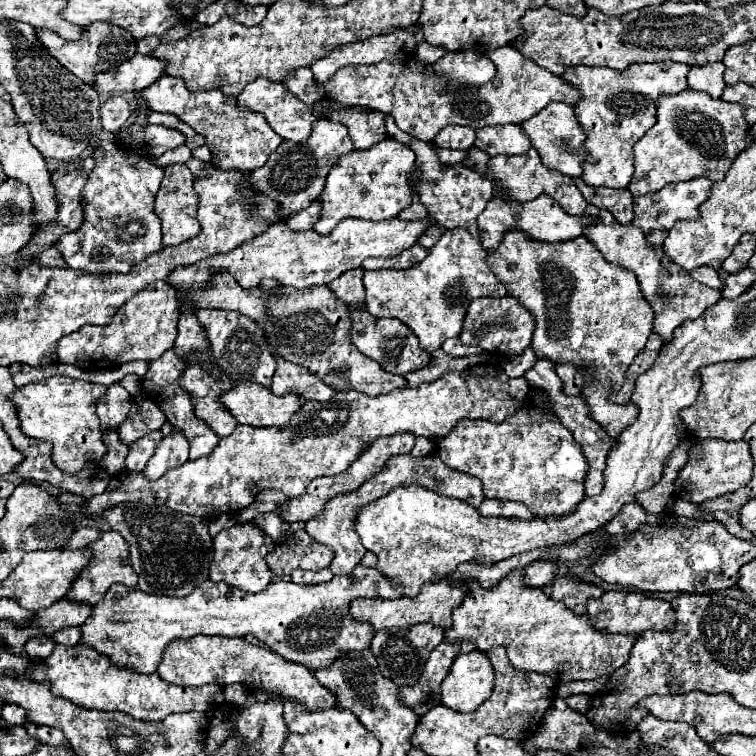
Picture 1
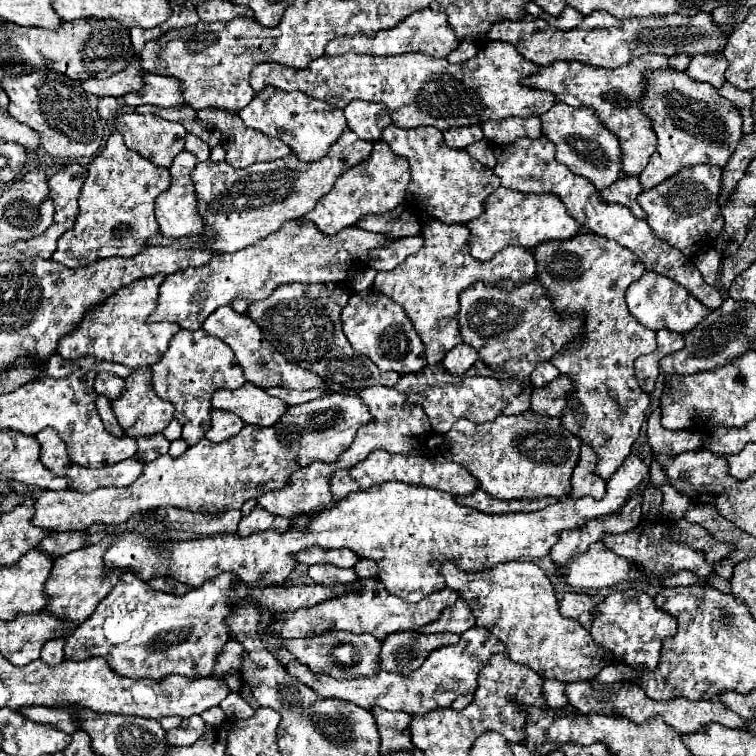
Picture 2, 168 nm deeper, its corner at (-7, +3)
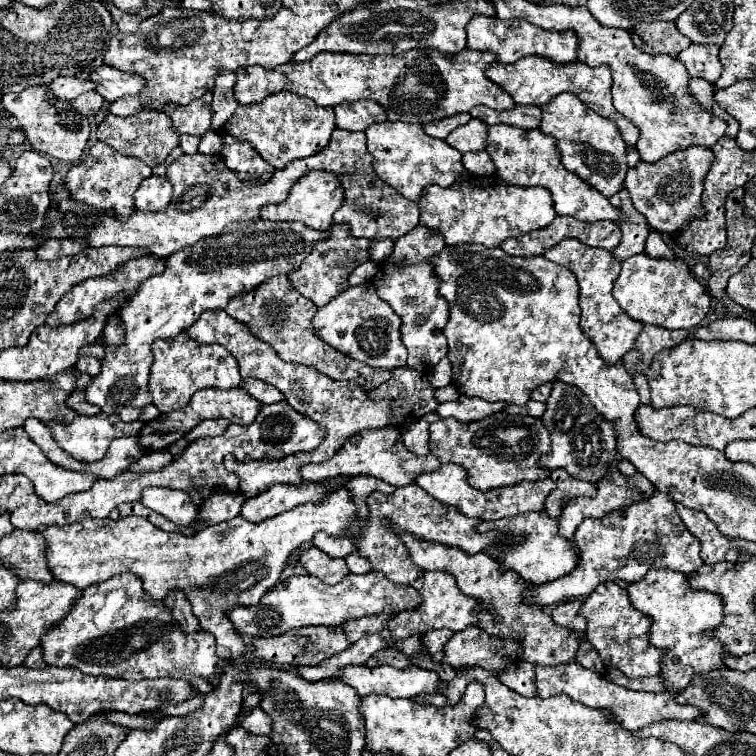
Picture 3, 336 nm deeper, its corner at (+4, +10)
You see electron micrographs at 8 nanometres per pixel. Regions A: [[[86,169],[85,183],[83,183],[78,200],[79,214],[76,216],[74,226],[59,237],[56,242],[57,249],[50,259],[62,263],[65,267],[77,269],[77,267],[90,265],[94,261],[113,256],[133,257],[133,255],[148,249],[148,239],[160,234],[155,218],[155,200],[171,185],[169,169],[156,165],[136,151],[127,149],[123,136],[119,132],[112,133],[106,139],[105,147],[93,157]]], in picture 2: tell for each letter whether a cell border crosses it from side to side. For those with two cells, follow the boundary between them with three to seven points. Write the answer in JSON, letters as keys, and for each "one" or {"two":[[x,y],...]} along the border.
{"A":"one"}

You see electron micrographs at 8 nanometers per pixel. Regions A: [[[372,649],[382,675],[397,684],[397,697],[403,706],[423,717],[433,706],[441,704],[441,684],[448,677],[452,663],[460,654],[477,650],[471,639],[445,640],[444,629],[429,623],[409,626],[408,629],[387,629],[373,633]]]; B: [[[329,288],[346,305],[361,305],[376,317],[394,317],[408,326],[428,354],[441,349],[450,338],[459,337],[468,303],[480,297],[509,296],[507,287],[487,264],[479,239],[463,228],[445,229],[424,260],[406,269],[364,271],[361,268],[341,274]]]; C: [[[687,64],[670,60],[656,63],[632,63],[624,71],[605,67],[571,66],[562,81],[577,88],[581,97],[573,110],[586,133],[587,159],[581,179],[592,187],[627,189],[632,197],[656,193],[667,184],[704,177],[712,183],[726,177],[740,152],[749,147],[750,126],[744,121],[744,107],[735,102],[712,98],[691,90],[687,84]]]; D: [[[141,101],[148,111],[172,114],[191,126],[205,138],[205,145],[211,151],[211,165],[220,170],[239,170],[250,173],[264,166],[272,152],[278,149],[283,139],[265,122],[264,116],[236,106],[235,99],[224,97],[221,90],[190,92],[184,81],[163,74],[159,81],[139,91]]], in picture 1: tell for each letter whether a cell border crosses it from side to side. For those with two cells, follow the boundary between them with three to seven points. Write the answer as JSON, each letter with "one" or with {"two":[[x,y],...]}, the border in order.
{"A":{"two":[[444,638],[425,659],[417,681],[412,685],[400,685],[397,687]]},"B":{"two":[[365,271],[362,275],[364,305]]},"C":{"two":[[687,88],[665,93],[654,101],[655,122],[632,148],[634,171],[627,188]]},"D":"one"}

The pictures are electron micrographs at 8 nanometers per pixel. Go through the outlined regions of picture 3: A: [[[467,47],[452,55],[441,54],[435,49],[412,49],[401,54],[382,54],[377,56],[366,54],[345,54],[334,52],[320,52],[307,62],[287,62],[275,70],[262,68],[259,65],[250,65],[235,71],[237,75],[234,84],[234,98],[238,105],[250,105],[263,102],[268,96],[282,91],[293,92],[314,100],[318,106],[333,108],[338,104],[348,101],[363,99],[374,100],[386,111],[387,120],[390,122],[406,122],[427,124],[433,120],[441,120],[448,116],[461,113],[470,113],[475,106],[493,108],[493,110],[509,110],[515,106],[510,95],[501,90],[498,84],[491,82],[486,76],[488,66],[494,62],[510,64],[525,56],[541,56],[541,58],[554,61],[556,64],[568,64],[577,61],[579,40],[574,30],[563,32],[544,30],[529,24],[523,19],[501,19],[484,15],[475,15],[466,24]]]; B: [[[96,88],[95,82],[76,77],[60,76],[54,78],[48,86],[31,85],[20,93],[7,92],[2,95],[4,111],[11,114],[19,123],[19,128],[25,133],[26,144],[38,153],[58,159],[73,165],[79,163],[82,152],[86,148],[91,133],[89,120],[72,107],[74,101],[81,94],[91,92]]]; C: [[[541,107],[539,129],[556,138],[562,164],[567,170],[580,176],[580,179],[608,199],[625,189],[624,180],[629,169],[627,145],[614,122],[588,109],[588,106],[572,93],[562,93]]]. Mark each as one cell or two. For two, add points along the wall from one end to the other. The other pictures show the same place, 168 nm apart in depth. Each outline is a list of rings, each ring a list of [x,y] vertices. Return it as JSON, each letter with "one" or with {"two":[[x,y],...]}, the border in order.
{"A":{"two":[[467,47],[479,51],[489,51],[497,60]]},"B":{"two":[[46,86],[46,92],[49,96],[70,102]]},"C":"one"}

